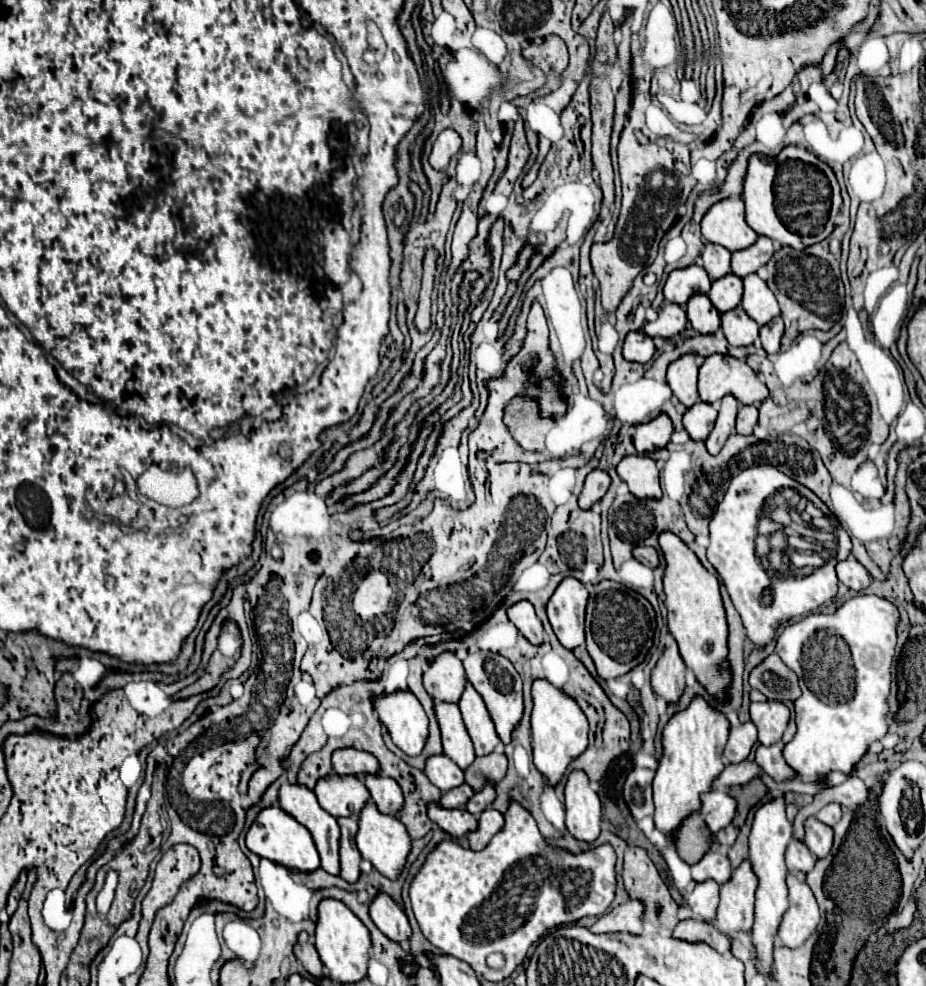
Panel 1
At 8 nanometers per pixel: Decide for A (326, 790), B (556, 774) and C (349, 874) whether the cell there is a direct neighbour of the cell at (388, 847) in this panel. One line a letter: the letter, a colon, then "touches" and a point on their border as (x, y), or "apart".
A: touches (363, 808)
B: apart
C: touches (355, 841)

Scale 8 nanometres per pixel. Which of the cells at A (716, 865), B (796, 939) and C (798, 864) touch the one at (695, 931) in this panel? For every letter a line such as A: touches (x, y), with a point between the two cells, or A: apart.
A: apart
B: apart
C: apart

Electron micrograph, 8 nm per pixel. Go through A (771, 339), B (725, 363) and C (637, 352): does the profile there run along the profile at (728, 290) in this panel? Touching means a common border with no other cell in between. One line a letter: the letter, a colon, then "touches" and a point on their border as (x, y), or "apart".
A: apart
B: apart
C: apart

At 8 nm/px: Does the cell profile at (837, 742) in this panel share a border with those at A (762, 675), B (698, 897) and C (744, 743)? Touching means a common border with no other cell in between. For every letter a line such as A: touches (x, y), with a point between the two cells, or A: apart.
A: touches (794, 672)
B: apart
C: apart

